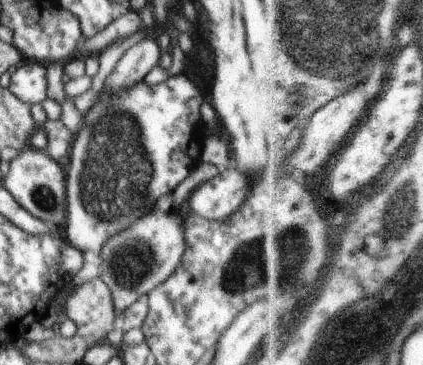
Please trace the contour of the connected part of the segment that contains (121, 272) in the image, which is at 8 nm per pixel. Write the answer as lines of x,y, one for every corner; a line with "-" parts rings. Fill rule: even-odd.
183,209
180,214
154,210
106,242
100,254
104,262
99,266
99,278
109,287
115,310
126,310
141,295
147,295
175,272
186,248
184,216

